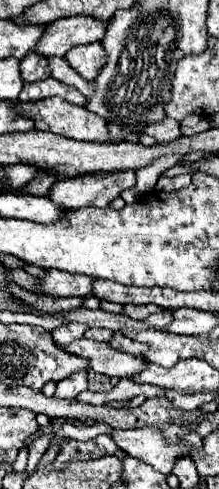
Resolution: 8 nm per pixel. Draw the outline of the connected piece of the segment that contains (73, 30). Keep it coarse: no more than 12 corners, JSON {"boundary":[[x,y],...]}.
{"boundary":[[64,17],[46,25],[36,45],[44,57],[102,41],[106,23]]}

